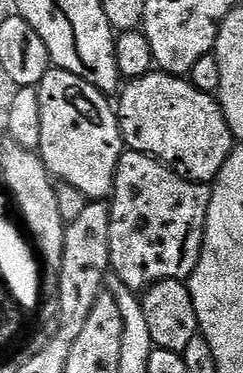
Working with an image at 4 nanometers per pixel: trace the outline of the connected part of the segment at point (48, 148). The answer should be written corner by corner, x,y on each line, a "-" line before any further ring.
52,69
37,85
40,97
40,145
38,151
46,162
46,168
55,180
72,185
86,195
87,200
102,201
114,189
118,162
124,150
122,134
118,128
118,116
103,92
97,91
88,81
67,71

